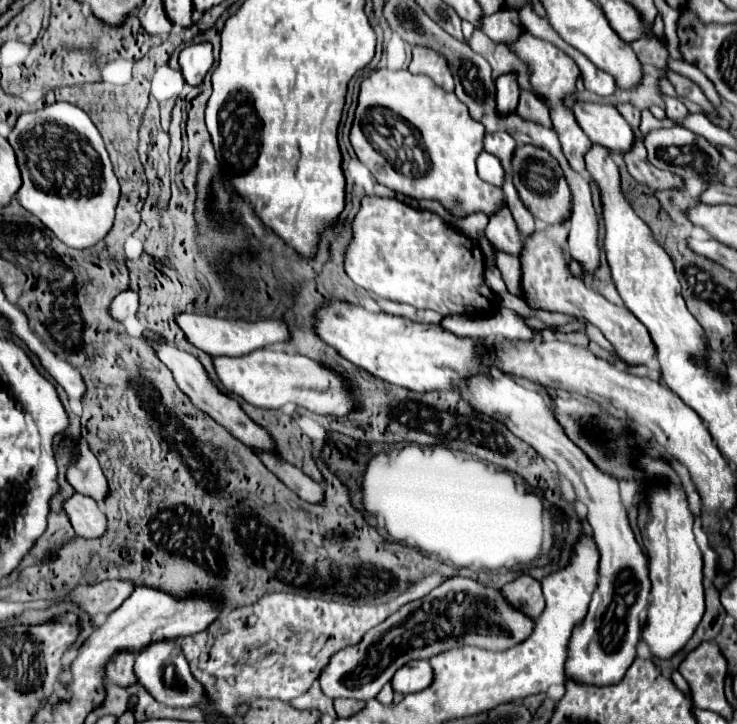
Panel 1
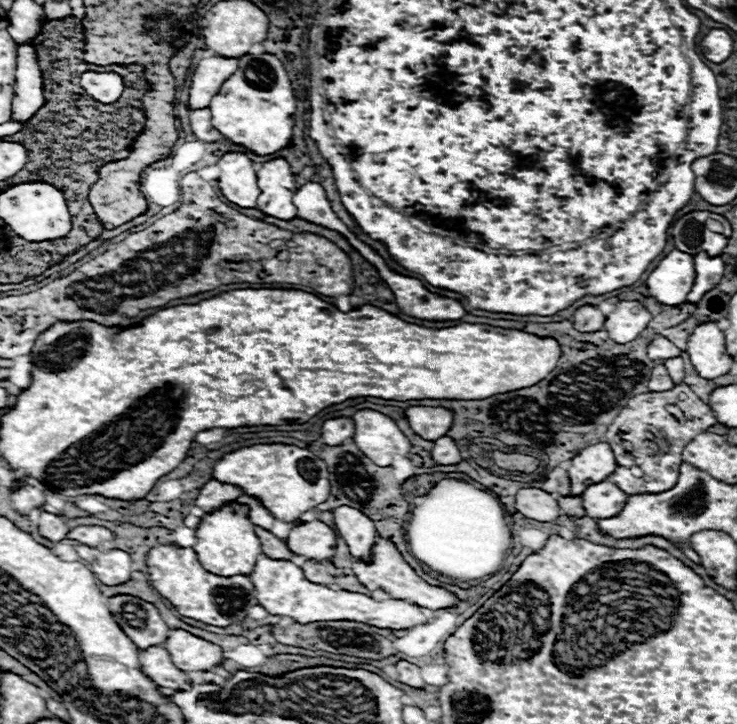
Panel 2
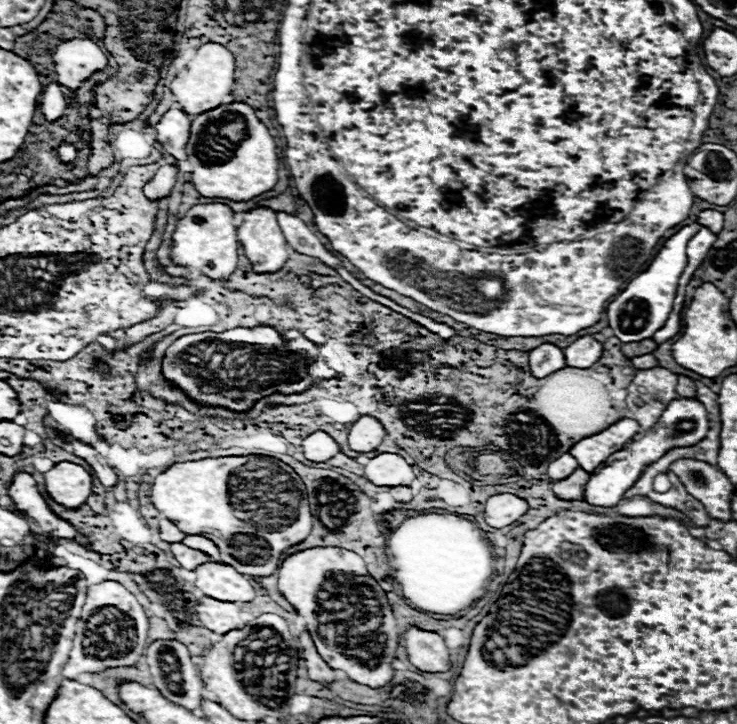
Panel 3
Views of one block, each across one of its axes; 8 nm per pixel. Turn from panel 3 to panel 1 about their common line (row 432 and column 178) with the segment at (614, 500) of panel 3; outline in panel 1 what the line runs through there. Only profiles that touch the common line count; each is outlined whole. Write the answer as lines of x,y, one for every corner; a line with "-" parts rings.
160,640
156,644
148,644
144,652
138,652
136,662
134,662
134,672
140,684
162,704
168,706
208,706
208,700
204,698
204,688
200,682
194,680
190,674
188,662
174,640

